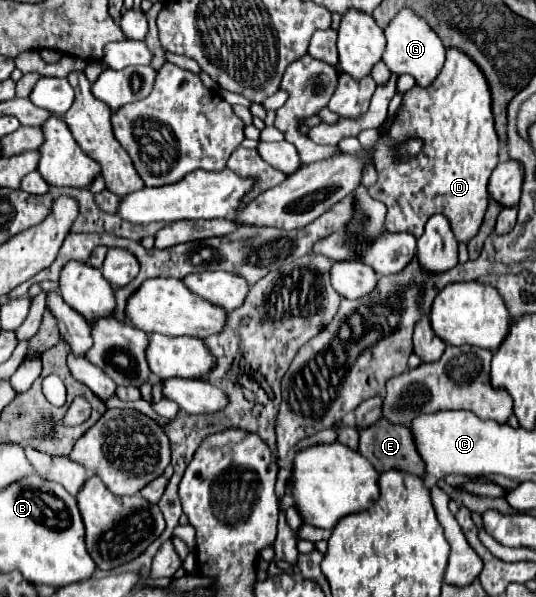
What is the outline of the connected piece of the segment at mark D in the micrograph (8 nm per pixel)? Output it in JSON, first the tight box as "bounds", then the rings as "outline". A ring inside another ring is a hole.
{"bounds":[368,48,500,244],"outline":[[[450,48],[446,54],[444,68],[436,76],[436,80],[428,88],[414,86],[412,90],[404,94],[396,120],[392,122],[388,132],[376,142],[374,168],[378,172],[378,182],[370,186],[368,190],[372,198],[388,206],[386,230],[408,232],[420,238],[428,218],[434,214],[444,214],[450,220],[456,240],[468,244],[480,230],[484,212],[488,208],[486,186],[488,186],[488,178],[492,170],[498,166],[498,152],[500,152],[500,140],[494,130],[492,98],[490,98],[488,82],[484,74],[480,72],[480,68],[472,60],[468,60],[466,54],[462,54],[458,48]],[[412,138],[418,138],[422,142],[422,152],[418,152],[412,158],[402,160],[396,154],[396,148],[400,144],[406,144]]]}

